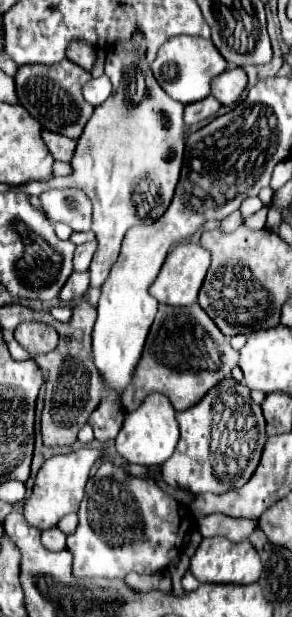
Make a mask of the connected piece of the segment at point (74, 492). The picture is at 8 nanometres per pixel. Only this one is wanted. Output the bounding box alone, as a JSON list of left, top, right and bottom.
[25,447,99,531]

